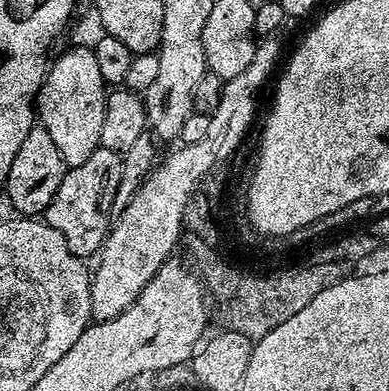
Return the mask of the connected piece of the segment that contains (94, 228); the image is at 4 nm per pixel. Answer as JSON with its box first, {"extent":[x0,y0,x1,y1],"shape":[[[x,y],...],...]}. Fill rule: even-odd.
{"extent":[44,148,121,259],"shape":[[[99,148],[93,152],[91,159],[86,159],[85,162],[72,166],[66,172],[65,177],[55,191],[55,197],[51,199],[48,207],[45,208],[44,221],[51,227],[55,227],[55,231],[59,231],[59,235],[63,235],[63,239],[67,239],[67,247],[71,247],[71,251],[76,257],[89,259],[92,253],[94,256],[105,244],[105,237],[109,234],[111,225],[109,216],[111,199],[115,199],[115,187],[119,187],[120,174],[121,154],[110,149]]]}

